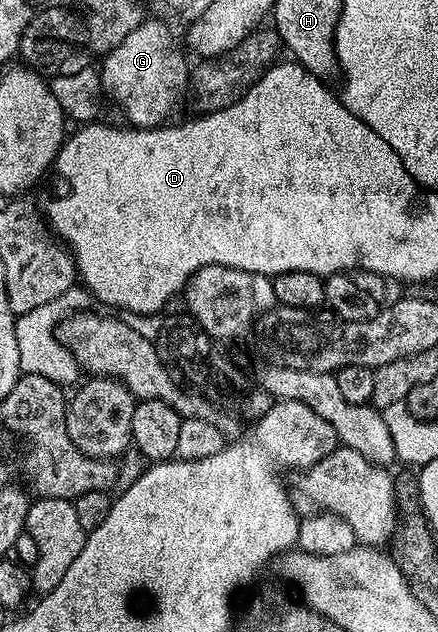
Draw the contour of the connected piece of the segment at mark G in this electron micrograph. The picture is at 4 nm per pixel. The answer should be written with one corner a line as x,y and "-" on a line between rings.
154,16
144,18
101,61
101,87
124,110
133,127
152,128
165,123
182,96
182,88
189,85
189,63
186,64
170,31
165,21

